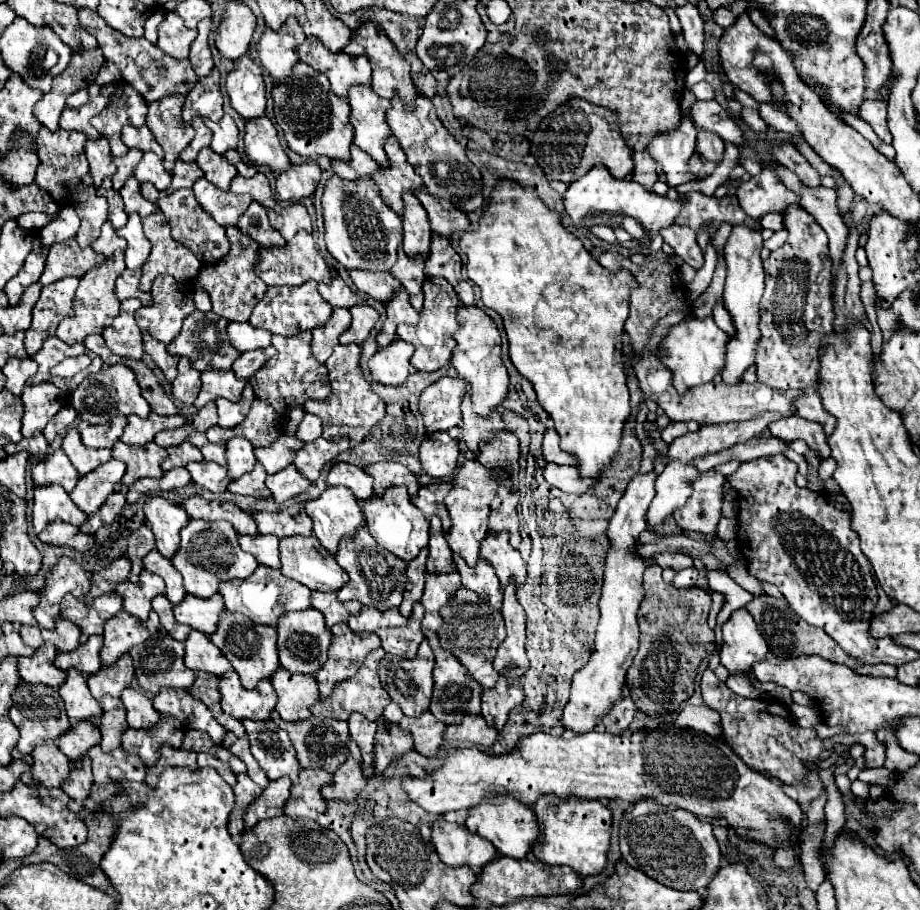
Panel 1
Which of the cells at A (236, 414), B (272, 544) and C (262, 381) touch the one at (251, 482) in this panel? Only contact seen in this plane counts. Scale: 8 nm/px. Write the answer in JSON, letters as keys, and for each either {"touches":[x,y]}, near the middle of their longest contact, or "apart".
{"A":"apart","B":"apart","C":"apart"}

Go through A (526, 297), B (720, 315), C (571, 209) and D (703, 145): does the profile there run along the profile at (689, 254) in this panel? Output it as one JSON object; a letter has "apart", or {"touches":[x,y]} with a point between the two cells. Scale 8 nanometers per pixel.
{"A":"apart","B":"apart","C":{"touches":[662,229]},"D":"apart"}

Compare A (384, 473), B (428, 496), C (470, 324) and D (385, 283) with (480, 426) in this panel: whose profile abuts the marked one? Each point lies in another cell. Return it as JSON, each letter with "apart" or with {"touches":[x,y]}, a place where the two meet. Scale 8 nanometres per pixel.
{"A":"apart","B":"apart","C":{"touches":[477,412]},"D":"apart"}

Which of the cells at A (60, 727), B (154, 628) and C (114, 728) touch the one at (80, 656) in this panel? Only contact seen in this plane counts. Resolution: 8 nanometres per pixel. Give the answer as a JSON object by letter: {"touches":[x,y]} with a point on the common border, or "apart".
{"A":"apart","B":{"touches":[100,651]},"C":"apart"}

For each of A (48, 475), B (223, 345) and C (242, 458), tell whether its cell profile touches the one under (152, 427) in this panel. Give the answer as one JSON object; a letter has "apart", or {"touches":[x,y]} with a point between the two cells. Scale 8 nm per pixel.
{"A":"apart","B":"apart","C":"apart"}

